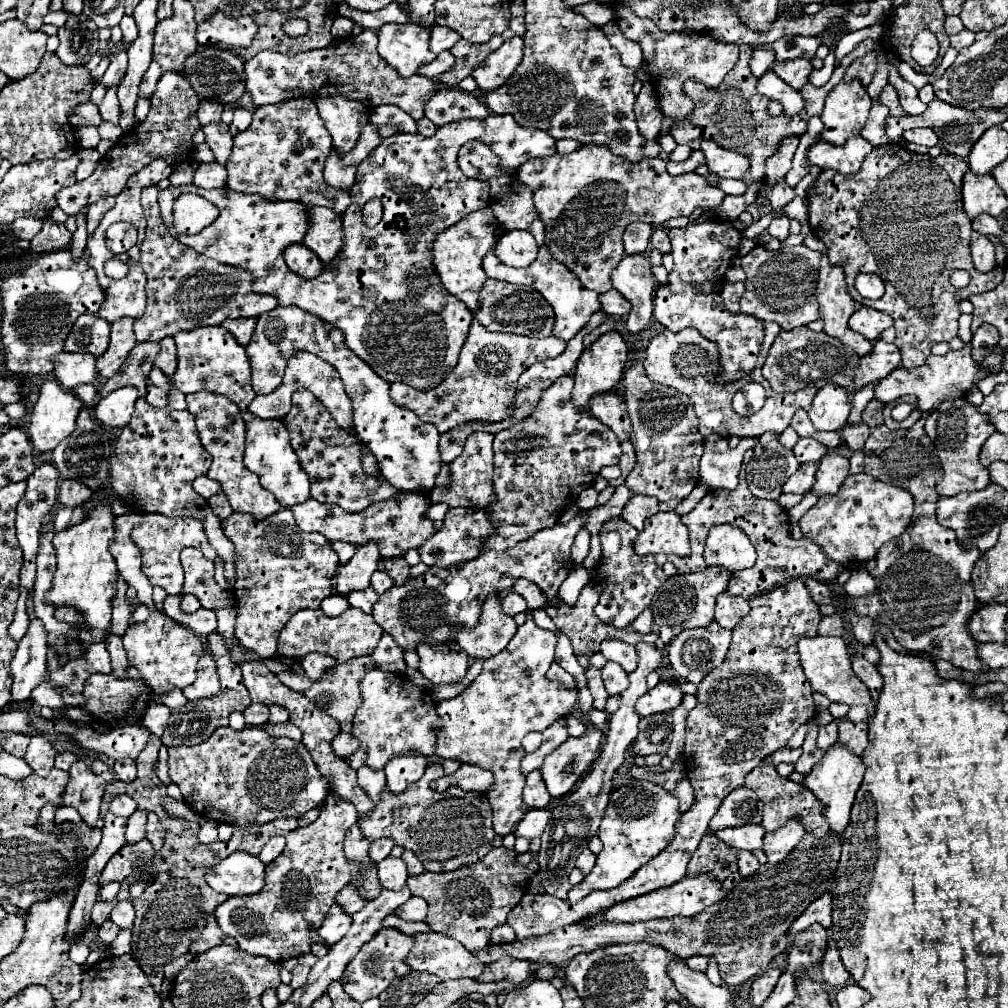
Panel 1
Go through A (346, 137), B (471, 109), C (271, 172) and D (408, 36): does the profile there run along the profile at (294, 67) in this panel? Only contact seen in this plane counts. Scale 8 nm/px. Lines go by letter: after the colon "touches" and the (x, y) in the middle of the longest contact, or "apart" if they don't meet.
A: touches (348, 99)
B: touches (428, 100)
C: touches (308, 97)
D: touches (388, 62)

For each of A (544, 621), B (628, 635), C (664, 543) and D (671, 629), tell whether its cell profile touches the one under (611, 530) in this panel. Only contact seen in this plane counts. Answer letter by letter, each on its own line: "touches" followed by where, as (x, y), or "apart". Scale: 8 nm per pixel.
A: apart
B: touches (598, 616)
C: touches (635, 551)
D: touches (656, 592)

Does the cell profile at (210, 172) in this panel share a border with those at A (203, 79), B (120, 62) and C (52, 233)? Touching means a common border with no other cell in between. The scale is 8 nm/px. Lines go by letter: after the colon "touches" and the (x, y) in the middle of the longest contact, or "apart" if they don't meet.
A: apart
B: apart
C: apart

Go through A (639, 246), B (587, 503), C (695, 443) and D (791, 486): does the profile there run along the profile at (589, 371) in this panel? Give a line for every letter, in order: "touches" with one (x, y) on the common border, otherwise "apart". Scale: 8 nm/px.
A: apart
B: apart
C: touches (621, 379)
D: apart

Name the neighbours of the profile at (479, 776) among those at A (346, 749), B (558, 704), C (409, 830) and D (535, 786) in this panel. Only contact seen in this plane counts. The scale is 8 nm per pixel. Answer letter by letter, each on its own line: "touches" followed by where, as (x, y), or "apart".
A: apart
B: touches (484, 769)
C: touches (434, 780)
D: apart

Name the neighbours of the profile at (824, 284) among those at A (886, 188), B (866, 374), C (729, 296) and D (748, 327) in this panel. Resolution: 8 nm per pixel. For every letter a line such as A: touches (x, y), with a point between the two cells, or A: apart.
A: touches (835, 265)
B: touches (870, 352)
C: apart
D: apart

